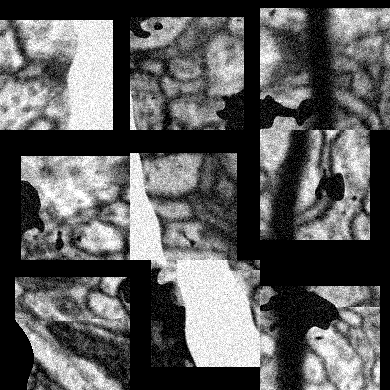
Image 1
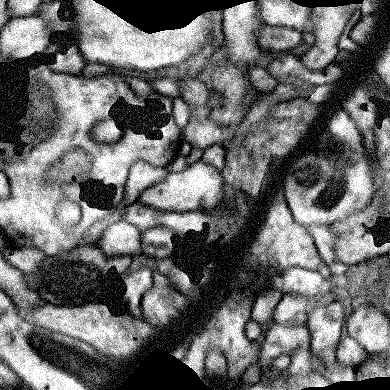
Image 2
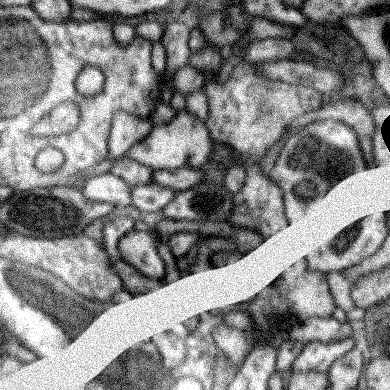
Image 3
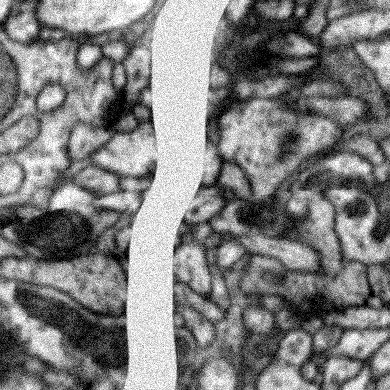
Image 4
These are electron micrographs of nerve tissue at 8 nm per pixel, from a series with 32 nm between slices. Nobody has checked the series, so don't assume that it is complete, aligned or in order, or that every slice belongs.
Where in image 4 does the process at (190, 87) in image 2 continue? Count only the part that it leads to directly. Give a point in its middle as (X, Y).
(139, 68)

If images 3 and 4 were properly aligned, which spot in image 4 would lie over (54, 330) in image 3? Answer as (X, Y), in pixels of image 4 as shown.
(58, 339)

